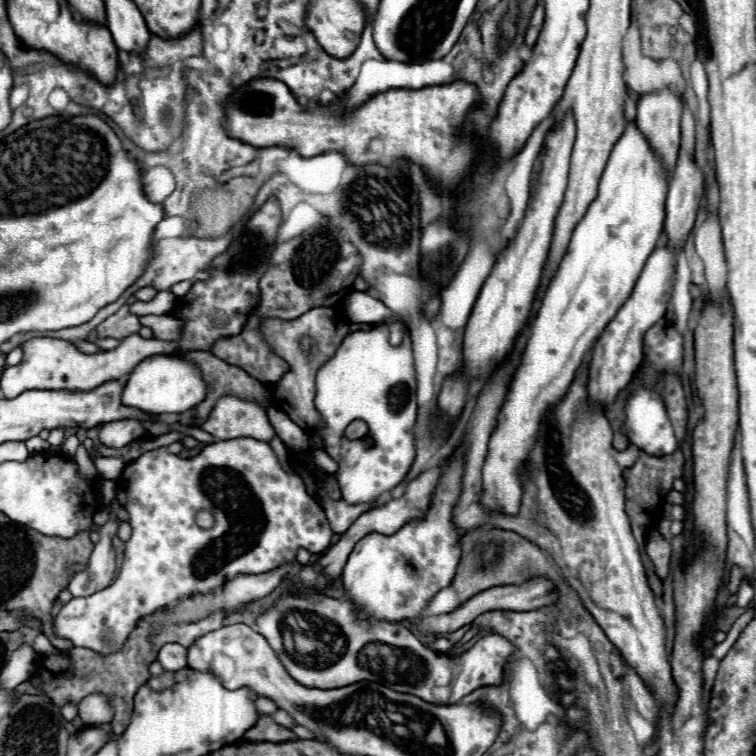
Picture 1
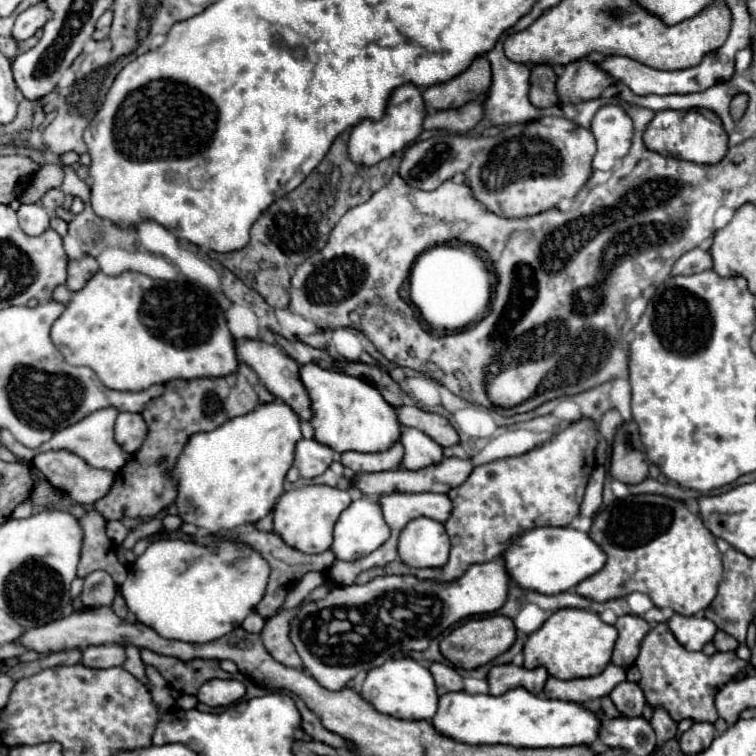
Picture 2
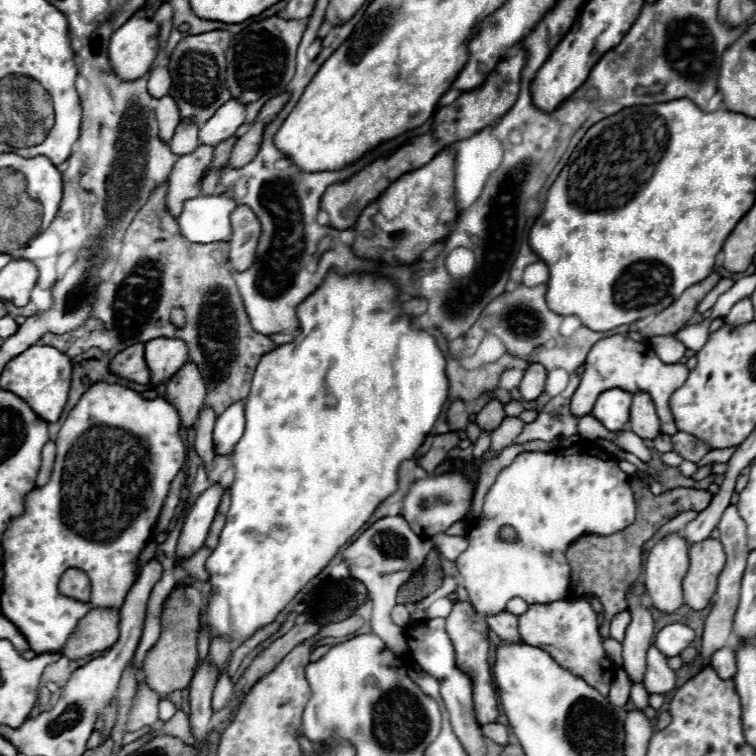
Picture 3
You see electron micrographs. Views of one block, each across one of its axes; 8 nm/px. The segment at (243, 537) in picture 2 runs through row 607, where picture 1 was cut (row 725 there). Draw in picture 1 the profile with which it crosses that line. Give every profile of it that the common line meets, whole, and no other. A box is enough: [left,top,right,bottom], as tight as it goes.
[242,714,296,742]

